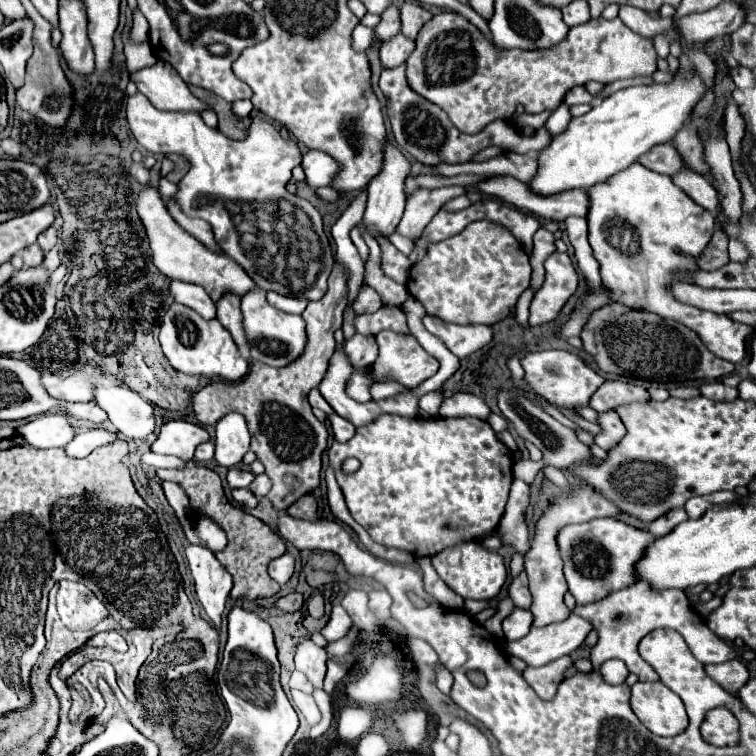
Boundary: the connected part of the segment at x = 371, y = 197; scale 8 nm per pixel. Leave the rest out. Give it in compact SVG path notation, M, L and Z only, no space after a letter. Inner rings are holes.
M386 142L386 150L384 150L384 166L380 170L378 176L374 176L374 180L368 184L368 200L366 200L366 210L364 210L364 218L362 218L362 226L366 228L366 232L372 238L388 238L390 234L396 232L398 220L402 218L404 206L406 206L406 198L404 198L404 180L410 176L410 162L406 160L406 156L392 146L390 142Z

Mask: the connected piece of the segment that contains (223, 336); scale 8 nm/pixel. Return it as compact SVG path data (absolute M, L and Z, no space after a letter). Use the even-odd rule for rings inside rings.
M172 304L166 310L164 322L160 326L160 344L170 364L184 374L206 376L210 380L220 378L226 382L238 382L248 372L248 362L240 356L230 332L222 328L218 320L204 320L194 310L182 304Z

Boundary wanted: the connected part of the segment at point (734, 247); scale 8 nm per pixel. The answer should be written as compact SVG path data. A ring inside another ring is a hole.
M730 238L728 252L730 252L730 262L742 262L742 260L750 258L750 252L746 250L746 246L736 238Z

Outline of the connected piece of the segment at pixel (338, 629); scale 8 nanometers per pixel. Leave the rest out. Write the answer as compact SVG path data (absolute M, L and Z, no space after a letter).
M336 604L336 606L332 608L332 614L330 614L328 624L320 630L320 634L322 634L326 640L338 640L338 638L342 638L342 636L348 632L350 626L352 626L350 616L346 614L346 610L344 610L340 604Z

